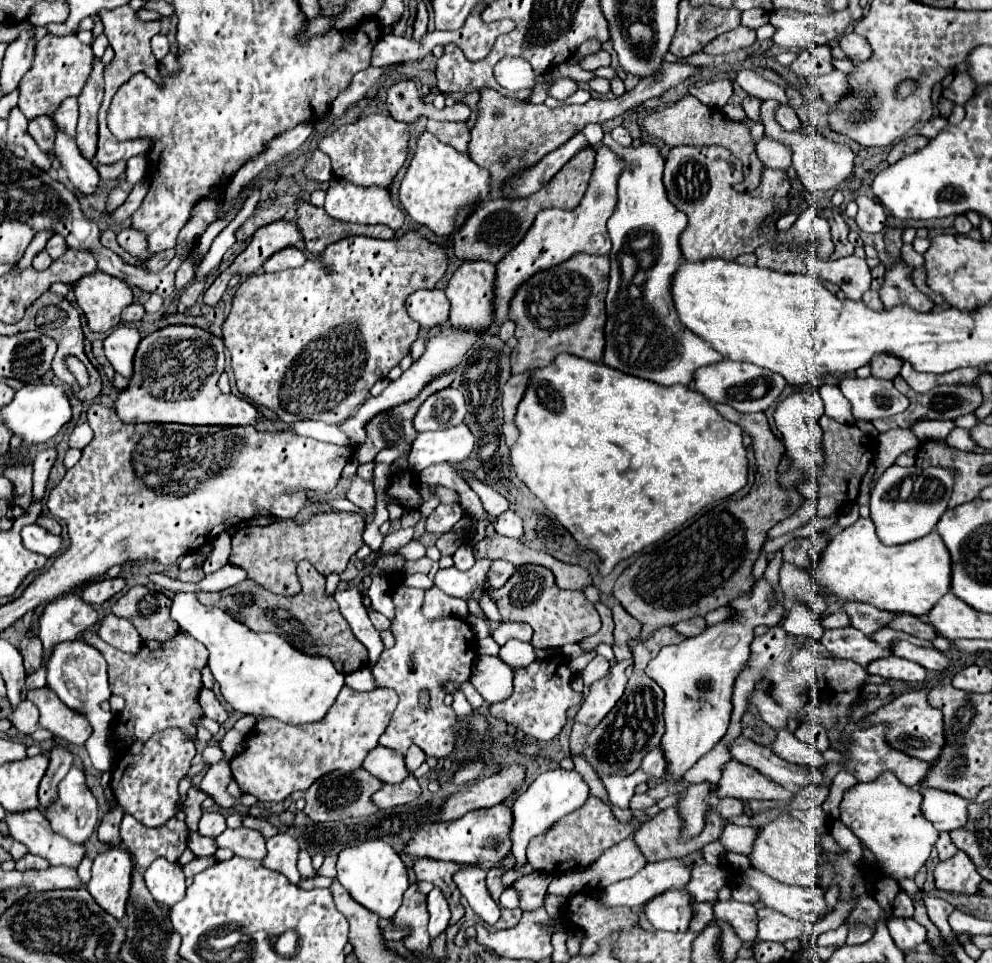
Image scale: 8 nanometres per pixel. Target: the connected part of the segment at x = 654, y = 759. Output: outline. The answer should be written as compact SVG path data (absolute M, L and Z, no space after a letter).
M654 748L652 752L648 752L638 770L646 772L650 776L650 780L660 780L664 776L664 772L666 772L666 760L662 756L662 750Z

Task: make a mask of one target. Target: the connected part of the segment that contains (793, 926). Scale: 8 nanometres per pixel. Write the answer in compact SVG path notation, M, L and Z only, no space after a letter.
M760 908L758 910L758 940L786 942L790 938L798 938L802 934L804 922L792 920L778 910Z

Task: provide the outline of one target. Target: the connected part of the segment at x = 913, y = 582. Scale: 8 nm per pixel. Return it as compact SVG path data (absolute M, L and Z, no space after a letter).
M860 518L830 538L816 564L814 580L824 594L836 600L856 600L880 610L920 616L928 614L950 590L950 556L938 532L904 546L884 546L874 532L872 520Z

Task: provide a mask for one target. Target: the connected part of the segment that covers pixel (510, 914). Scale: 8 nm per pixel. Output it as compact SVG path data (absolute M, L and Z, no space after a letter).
M502 908L502 916L500 916L500 920L498 920L498 924L494 926L496 930L504 930L506 926L514 926L514 924L518 924L518 920L520 920L520 916L522 916L522 910L520 908L514 908L514 910L508 910L508 908Z

